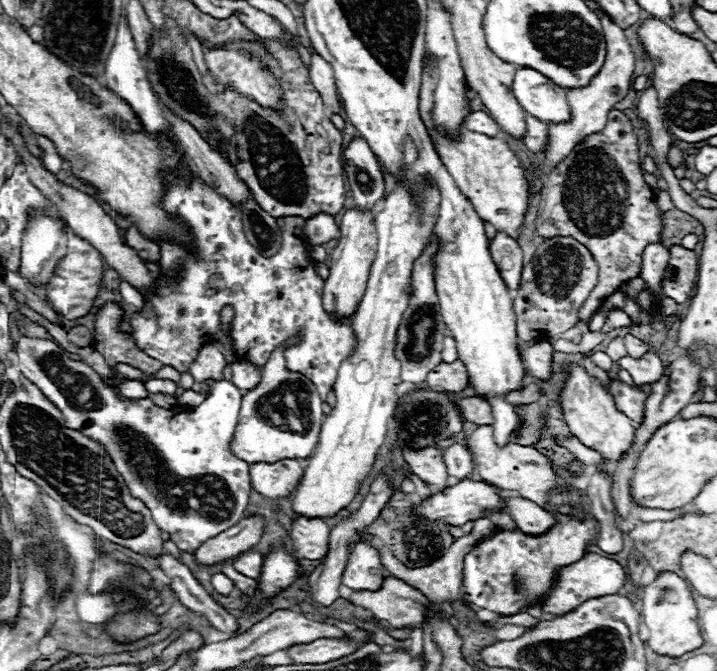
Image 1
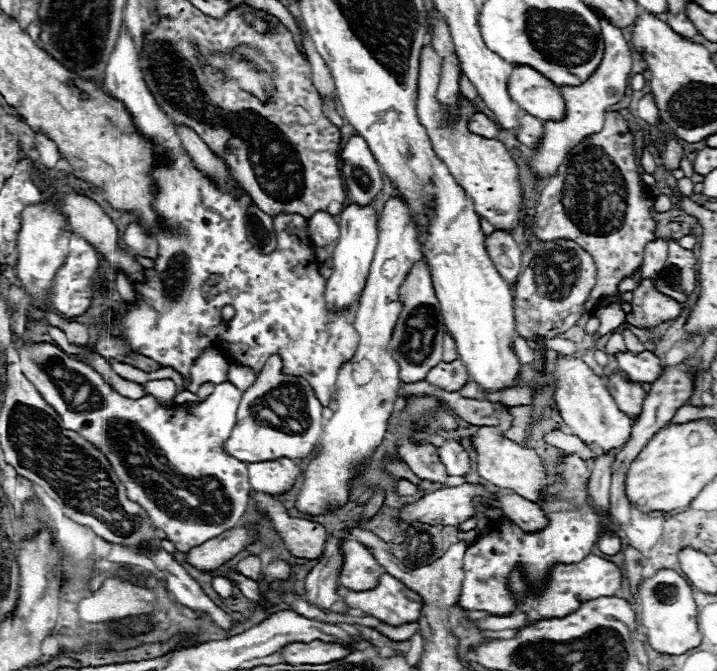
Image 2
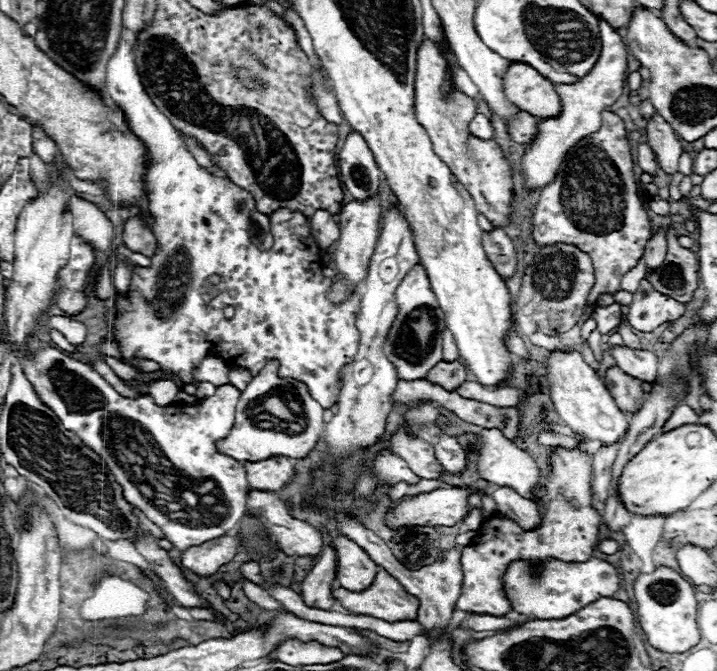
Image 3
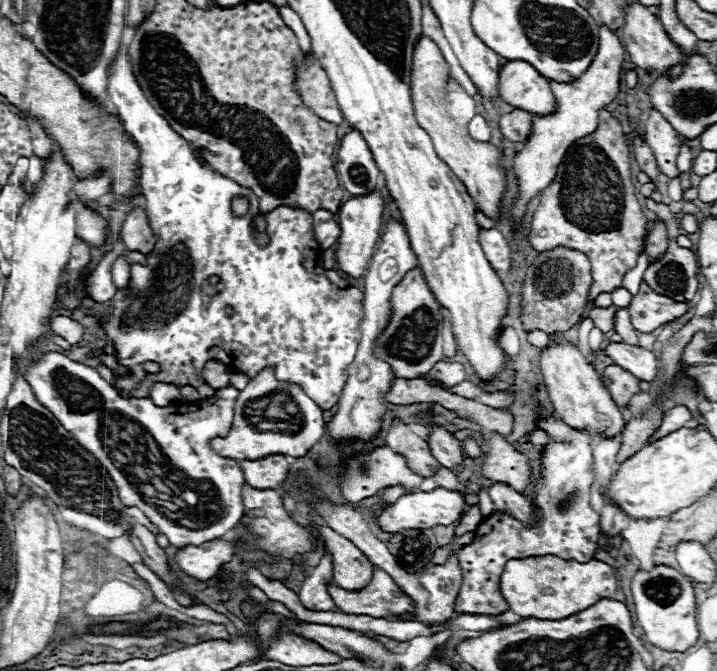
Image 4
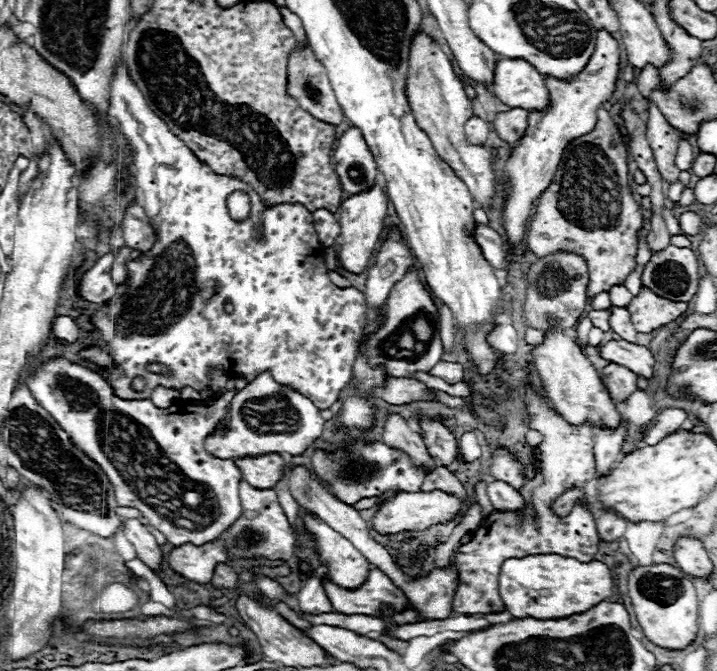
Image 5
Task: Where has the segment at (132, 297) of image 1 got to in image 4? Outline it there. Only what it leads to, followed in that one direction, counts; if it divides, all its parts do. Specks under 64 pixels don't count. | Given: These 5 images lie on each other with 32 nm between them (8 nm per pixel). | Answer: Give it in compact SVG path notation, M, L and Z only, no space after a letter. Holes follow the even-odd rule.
M118 258L112 266L112 280L114 280L116 288L126 288L128 278L130 278L130 264L124 258Z

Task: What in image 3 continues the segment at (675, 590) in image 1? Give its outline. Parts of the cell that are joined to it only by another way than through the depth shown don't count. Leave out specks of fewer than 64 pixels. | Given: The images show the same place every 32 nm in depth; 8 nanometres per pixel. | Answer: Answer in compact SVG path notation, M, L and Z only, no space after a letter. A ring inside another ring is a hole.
M666 566L656 568L652 574L640 574L634 584L634 596L638 604L638 624L650 646L668 654L682 654L700 642L694 588L682 574Z

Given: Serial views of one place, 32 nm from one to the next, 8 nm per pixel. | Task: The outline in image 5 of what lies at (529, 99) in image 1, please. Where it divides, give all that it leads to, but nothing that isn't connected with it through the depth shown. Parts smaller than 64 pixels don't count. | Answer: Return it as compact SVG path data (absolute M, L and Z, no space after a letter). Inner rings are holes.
M498 58L494 96L512 108L524 108L528 112L550 106L550 92L542 74L524 60Z

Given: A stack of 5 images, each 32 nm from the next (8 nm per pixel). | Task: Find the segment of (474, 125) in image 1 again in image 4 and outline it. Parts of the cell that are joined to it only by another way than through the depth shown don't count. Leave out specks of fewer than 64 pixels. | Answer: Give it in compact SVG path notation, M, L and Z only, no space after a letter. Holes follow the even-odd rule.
M476 114L476 116L468 122L468 134L470 134L474 140L486 142L486 140L490 138L490 132L492 132L492 128L488 126L486 118L480 116L480 114Z

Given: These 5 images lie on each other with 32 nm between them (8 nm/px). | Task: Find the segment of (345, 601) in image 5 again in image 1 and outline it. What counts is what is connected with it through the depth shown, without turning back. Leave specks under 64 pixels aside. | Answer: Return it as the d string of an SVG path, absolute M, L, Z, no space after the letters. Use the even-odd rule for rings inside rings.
M390 576L384 578L380 590L352 592L348 600L370 610L378 620L388 620L392 628L420 628L426 618L426 608L432 608L420 590Z

